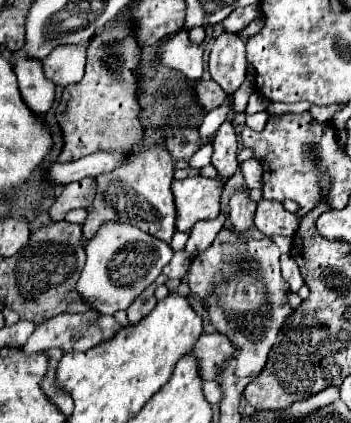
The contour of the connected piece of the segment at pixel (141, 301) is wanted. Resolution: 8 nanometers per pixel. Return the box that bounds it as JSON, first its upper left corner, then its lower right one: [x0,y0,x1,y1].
[127,274,168,322]

